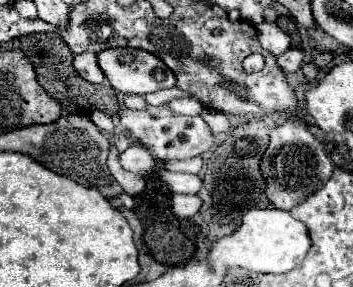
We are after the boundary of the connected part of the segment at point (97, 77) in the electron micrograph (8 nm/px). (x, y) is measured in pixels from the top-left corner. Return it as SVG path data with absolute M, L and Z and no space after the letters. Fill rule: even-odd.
M96 52L78 54L78 56L74 58L74 68L76 68L76 72L78 72L84 80L88 80L88 82L92 82L92 84L102 84L102 82L106 82L106 76L104 76L104 72L102 72L100 66L98 66Z

